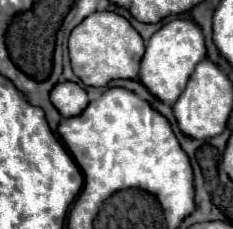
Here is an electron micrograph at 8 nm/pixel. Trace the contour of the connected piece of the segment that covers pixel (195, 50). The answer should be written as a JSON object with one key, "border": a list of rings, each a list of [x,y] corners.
{"border":[[[175,18],[159,28],[147,42],[145,56],[141,60],[139,80],[143,86],[165,104],[173,104],[183,92],[191,72],[205,58],[205,40],[201,28],[189,18]]]}

